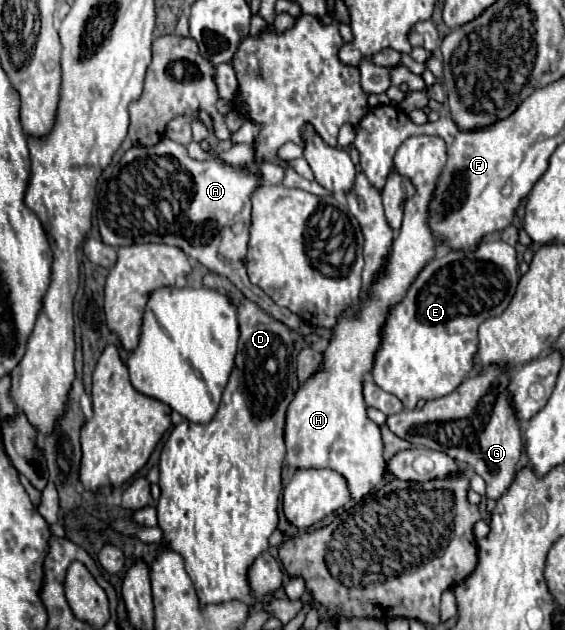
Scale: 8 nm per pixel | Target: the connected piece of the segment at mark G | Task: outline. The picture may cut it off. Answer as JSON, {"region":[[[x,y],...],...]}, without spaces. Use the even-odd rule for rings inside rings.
{"region":[[[488,366],[480,374],[466,378],[452,394],[430,400],[424,408],[402,410],[386,418],[386,426],[402,440],[414,446],[448,454],[460,466],[472,468],[486,482],[486,498],[498,500],[516,476],[516,464],[522,456],[520,422],[508,406],[508,370]]]}

